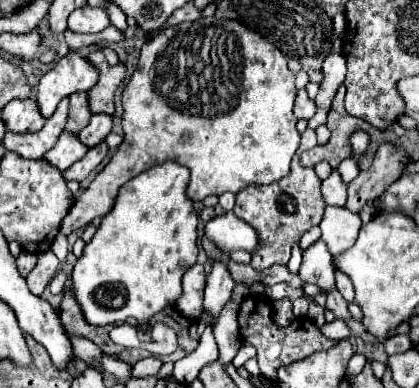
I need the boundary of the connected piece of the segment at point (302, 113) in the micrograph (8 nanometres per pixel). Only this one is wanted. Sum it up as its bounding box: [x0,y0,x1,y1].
[294,89,316,119]

